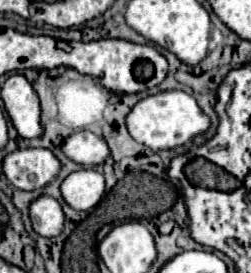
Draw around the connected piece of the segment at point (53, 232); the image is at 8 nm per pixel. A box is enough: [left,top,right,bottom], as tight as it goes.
[31,196,65,238]

